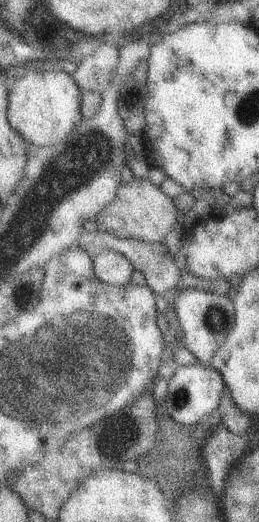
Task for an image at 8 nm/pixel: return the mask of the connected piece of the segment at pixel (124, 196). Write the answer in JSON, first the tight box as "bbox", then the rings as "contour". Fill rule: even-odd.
{"bbox":[95,177,180,243],"contour":[[[134,177],[130,183],[120,188],[115,203],[110,204],[99,215],[95,226],[122,239],[162,243],[170,236],[170,232],[176,230],[178,220],[180,220],[180,210],[161,186],[156,186],[152,180]]]}

